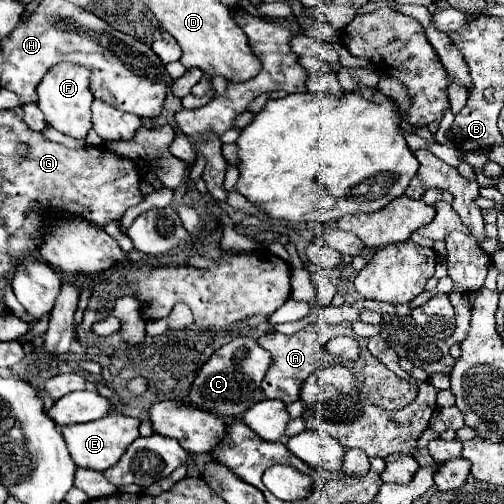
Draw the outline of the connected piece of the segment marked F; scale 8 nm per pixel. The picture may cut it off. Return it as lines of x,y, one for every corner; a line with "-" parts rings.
57,63
51,67
37,85
37,105
45,113
45,121
57,131
71,137
85,137
91,129
91,103
89,91
89,67
77,67
77,63

